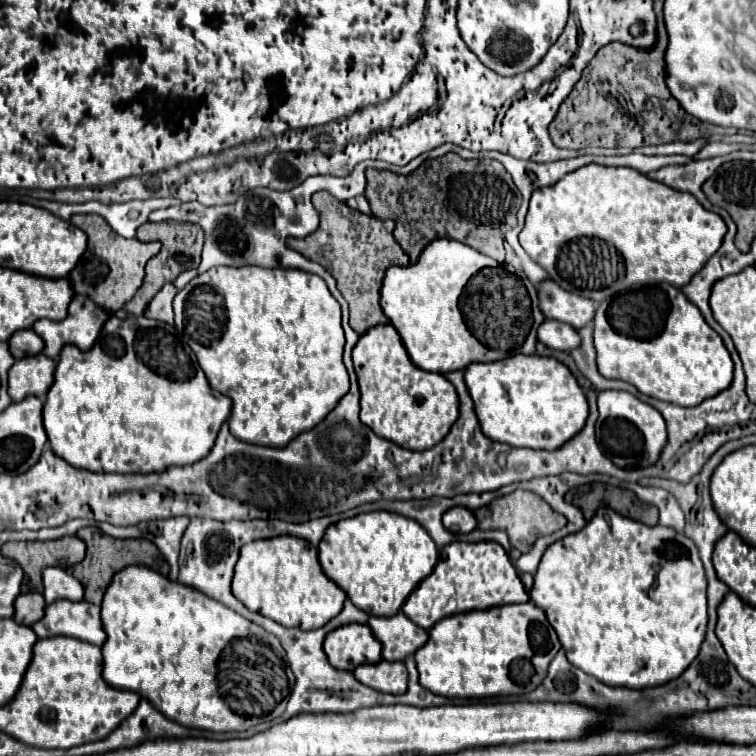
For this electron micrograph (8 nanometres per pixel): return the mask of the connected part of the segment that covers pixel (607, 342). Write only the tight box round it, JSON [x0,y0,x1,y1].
[593,284,733,406]

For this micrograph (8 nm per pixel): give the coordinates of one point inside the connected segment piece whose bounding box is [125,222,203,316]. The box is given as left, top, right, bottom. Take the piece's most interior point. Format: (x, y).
(182, 243)

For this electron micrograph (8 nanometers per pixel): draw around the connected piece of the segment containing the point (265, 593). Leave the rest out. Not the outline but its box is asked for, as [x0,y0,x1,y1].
[231,536,347,630]

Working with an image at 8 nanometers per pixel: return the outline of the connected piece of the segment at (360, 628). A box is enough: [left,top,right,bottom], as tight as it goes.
[323,624,381,670]

